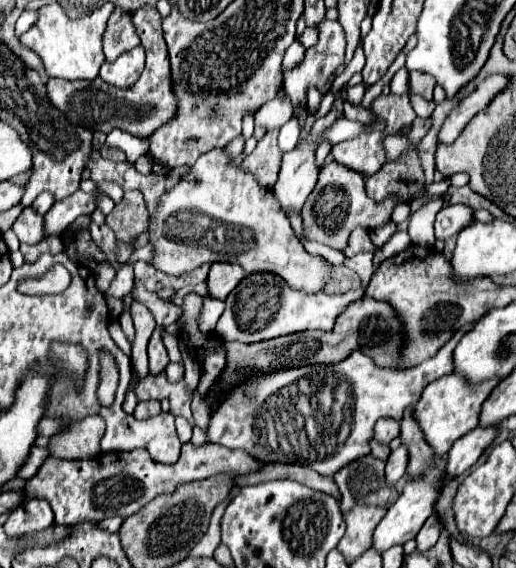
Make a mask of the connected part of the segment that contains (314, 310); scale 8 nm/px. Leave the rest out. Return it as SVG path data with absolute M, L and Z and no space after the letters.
M254 272L242 278L242 282L228 294L226 310L216 324L220 338L240 340L240 342L258 342L270 340L276 336L302 332L302 330L332 330L336 316L348 302L364 296L364 288L340 294L340 296L310 296L302 290L290 288L278 274L272 272Z

